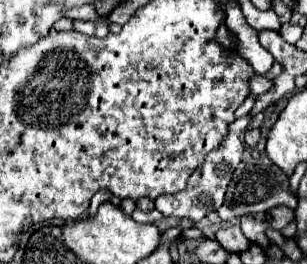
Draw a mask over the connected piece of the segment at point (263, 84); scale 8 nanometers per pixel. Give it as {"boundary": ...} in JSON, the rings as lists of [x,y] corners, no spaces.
{"boundary":[[[256,75],[252,81],[250,81],[250,87],[252,87],[252,93],[254,95],[260,95],[260,93],[268,93],[272,89],[272,79],[264,77],[264,75]]]}

